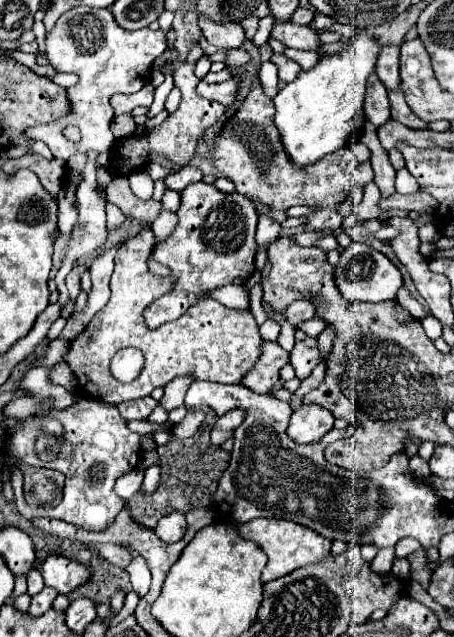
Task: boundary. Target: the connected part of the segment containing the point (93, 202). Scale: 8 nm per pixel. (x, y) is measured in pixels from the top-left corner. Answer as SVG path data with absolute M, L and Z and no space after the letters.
M88 151L88 153L86 153L86 167L82 169L84 181L82 181L82 185L80 185L78 191L76 191L76 199L80 201L78 221L76 221L76 225L72 227L72 235L70 235L70 243L68 243L68 253L64 255L62 267L60 267L58 273L56 273L56 283L58 283L58 291L60 291L58 303L60 303L62 307L68 303L68 291L66 291L66 287L64 287L64 277L68 275L68 271L74 267L74 263L76 263L80 257L90 255L90 249L92 249L92 253L96 253L96 251L102 247L102 243L106 243L106 235L108 235L108 229L106 229L106 211L104 211L106 199L96 191L96 169L98 169L96 159L98 159L98 153L96 153L96 151Z

